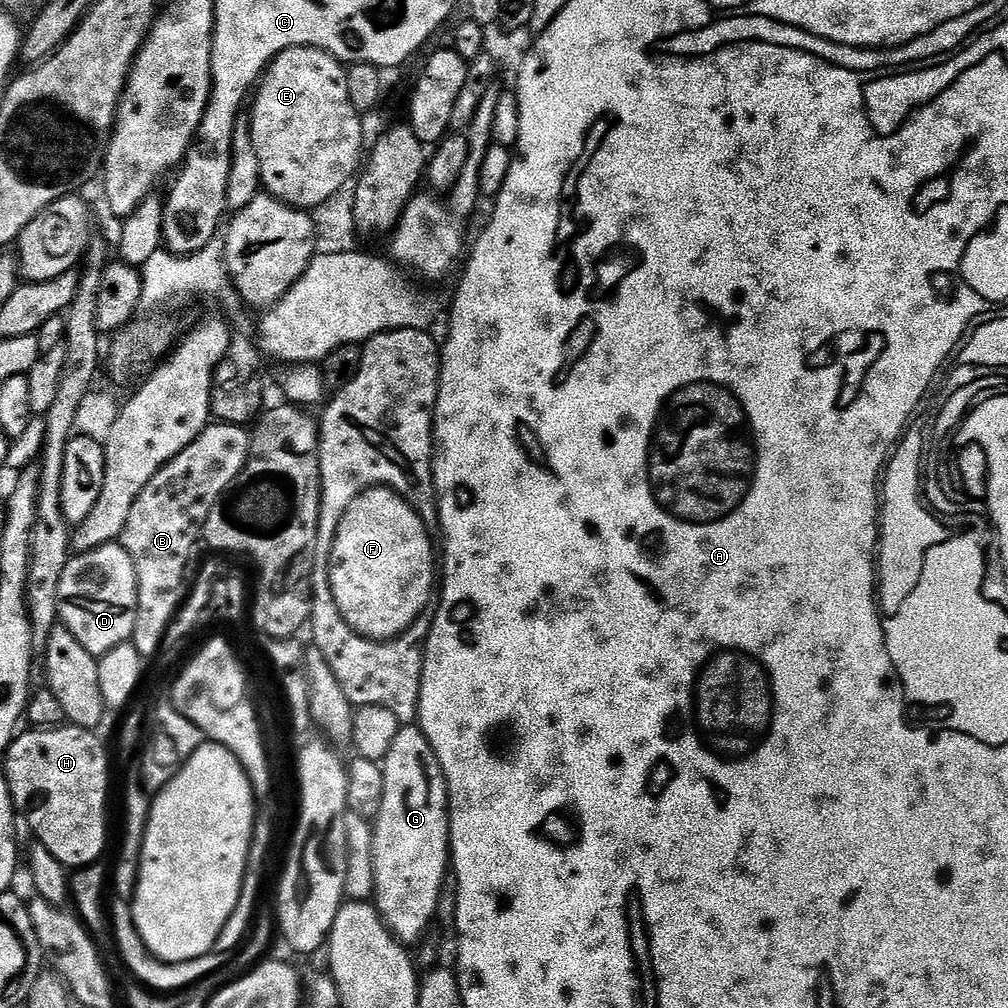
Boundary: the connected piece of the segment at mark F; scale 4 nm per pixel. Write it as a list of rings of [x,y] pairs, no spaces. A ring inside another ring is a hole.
[[[367,488],[350,502],[334,534],[328,555],[328,577],[332,597],[342,618],[359,636],[367,640],[392,640],[411,627],[434,596],[432,583],[438,580],[438,556],[432,553],[432,546],[434,540],[426,532],[422,518],[392,488]]]

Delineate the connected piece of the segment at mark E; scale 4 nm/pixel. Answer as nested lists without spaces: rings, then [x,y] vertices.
[[[288,48],[284,52],[273,56],[272,63],[268,65],[262,79],[259,81],[258,89],[260,93],[251,101],[252,120],[250,119],[250,131],[254,142],[254,154],[258,154],[258,166],[260,167],[260,182],[263,191],[272,196],[275,200],[281,200],[284,204],[291,204],[293,208],[313,210],[320,203],[326,202],[328,198],[344,183],[351,181],[357,175],[362,164],[362,154],[364,148],[364,124],[361,113],[356,111],[356,107],[350,102],[350,90],[348,89],[348,73],[345,65],[337,60],[335,56],[324,52],[321,48]]]

